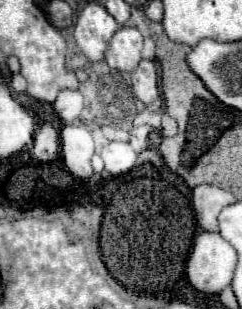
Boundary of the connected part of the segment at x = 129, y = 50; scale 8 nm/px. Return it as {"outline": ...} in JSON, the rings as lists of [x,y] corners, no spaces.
{"outline":[[[123,26],[115,32],[105,60],[113,70],[133,72],[133,68],[137,68],[137,64],[141,62],[141,50],[143,50],[141,32],[137,28]]]}

